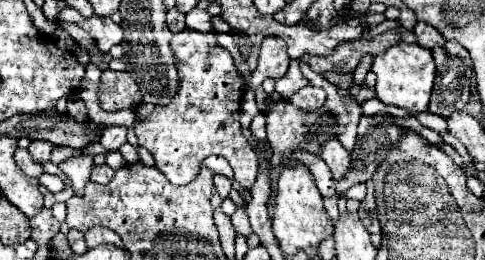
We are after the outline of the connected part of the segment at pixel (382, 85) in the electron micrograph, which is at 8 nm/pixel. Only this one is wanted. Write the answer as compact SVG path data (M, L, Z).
M399 42L399 44L387 48L383 54L375 56L371 70L377 76L375 90L377 90L377 98L383 104L399 106L399 108L407 110L409 114L417 114L417 112L427 110L433 80L435 80L435 64L433 64L431 50L425 50L419 44Z

